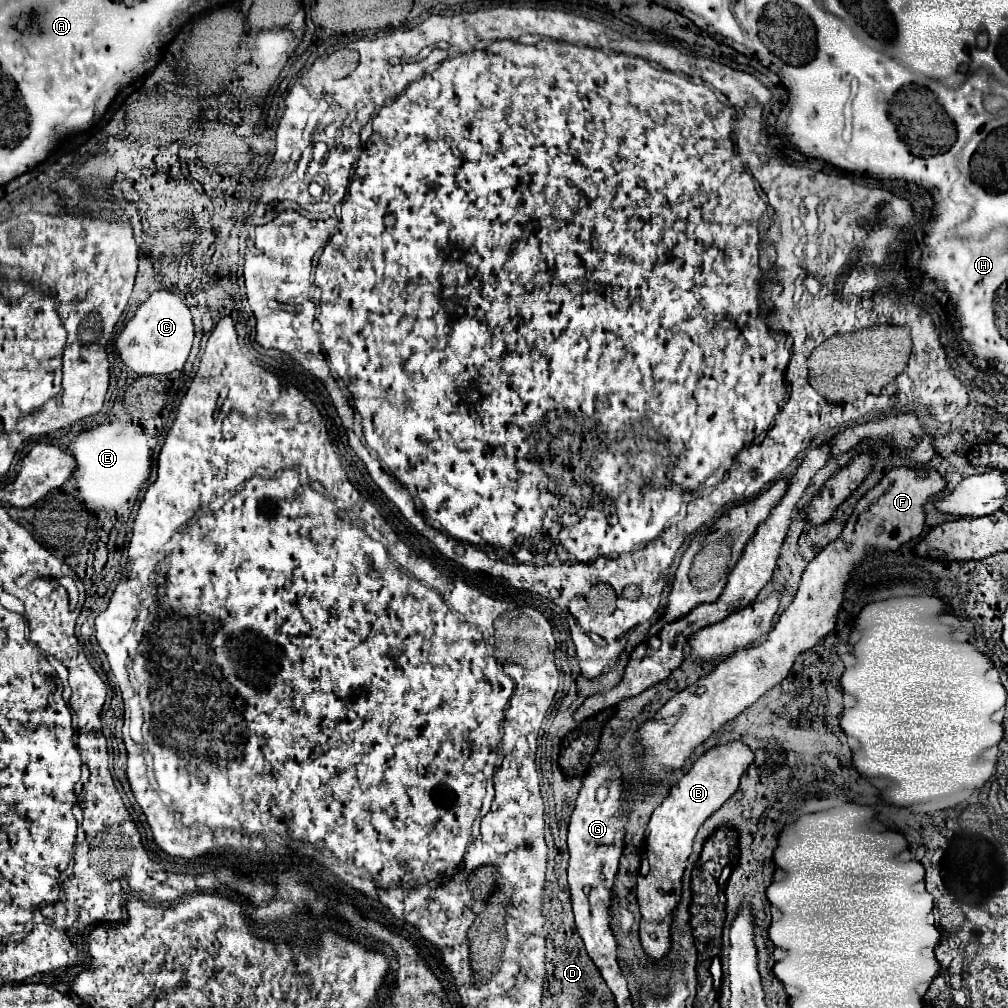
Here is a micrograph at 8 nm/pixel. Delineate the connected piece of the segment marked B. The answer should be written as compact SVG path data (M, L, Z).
M730 742L728 746L716 746L708 750L692 768L672 786L668 798L654 810L646 828L646 858L650 870L646 876L638 876L638 906L640 906L640 944L648 958L660 960L670 950L670 926L674 908L682 894L682 874L686 860L692 854L692 842L702 822L714 814L736 790L744 770L752 764L754 754L742 742Z

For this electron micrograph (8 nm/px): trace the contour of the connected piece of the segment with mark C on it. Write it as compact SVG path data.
M158 290L146 302L142 302L122 334L116 338L114 346L122 362L138 376L162 376L182 370L192 348L192 338L194 326L190 308L176 294L168 290Z

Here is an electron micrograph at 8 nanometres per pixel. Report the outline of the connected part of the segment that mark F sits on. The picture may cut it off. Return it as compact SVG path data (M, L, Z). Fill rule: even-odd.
M900 466L890 470L872 490L868 490L858 500L848 524L844 526L844 532L840 534L840 540L828 544L828 548L820 550L818 556L808 564L792 604L780 614L780 620L768 638L760 646L738 650L736 656L720 662L710 674L698 678L696 684L670 698L652 720L646 720L638 728L636 740L644 748L642 756L638 758L642 770L640 778L650 784L664 782L666 774L670 770L680 770L704 740L718 732L726 722L734 720L764 692L780 684L788 676L796 656L810 650L834 630L836 614L842 606L842 594L850 572L858 562L864 560L866 550L898 550L908 540L920 536L926 518L924 504L930 496L936 496L944 488L946 482L938 470Z

